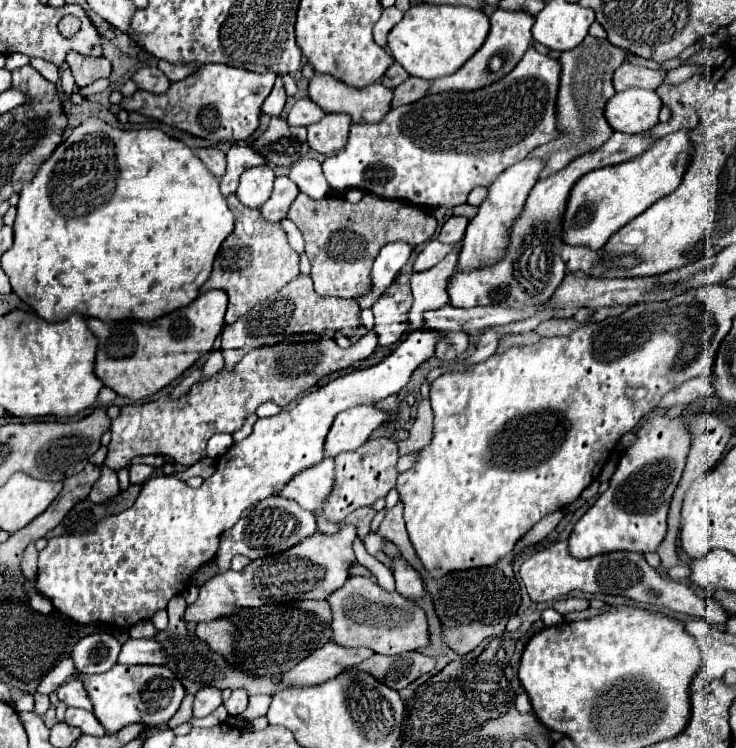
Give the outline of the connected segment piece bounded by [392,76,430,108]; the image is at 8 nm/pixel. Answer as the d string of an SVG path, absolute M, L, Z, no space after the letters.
M408 78L406 82L402 82L396 90L394 90L394 100L392 100L392 108L398 108L402 104L410 104L422 96L426 96L430 88L430 82L420 80L420 78Z

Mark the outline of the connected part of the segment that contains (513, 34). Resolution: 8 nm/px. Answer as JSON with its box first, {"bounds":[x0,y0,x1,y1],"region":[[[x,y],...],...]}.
{"bounds":[430,8,534,94],"region":[[[498,8],[490,16],[490,34],[488,34],[486,42],[482,44],[482,48],[464,66],[460,66],[460,70],[456,70],[452,76],[434,80],[430,94],[446,92],[446,90],[478,90],[478,88],[494,84],[496,80],[506,76],[520,62],[520,58],[532,44],[532,32],[530,32],[532,24],[534,24],[534,16],[530,16],[530,14]]]}

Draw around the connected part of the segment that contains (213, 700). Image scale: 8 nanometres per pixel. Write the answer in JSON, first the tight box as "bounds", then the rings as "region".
{"bounds":[192,686,222,718],"region":[[[212,686],[210,688],[202,688],[194,696],[192,718],[204,718],[204,716],[212,714],[220,704],[222,704],[222,692],[218,688],[212,688]]]}

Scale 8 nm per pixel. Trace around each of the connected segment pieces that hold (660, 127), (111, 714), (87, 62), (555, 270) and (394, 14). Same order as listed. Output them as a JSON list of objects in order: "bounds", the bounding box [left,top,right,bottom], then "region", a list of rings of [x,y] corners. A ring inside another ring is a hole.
[{"bounds":[652,74,702,136],"region":[[[694,74],[690,80],[686,80],[680,86],[658,86],[656,92],[662,98],[662,102],[672,110],[672,118],[666,124],[656,124],[652,132],[656,136],[668,136],[676,130],[694,130],[698,126],[698,114],[696,114],[696,90],[700,86],[702,74]]]},{"bounds":[80,664,186,732],"region":[[[116,664],[112,666],[112,670],[104,674],[94,674],[94,676],[80,674],[80,680],[84,680],[88,696],[94,704],[94,716],[100,720],[106,732],[118,732],[120,728],[134,722],[144,722],[146,726],[158,728],[176,714],[186,696],[184,686],[166,666]]]},{"bounds":[66,50,112,88],"region":[[[73,50],[68,51],[66,62],[68,62],[68,66],[74,74],[74,80],[80,88],[90,86],[98,78],[108,78],[110,70],[112,70],[110,60],[106,60],[106,58],[86,58],[86,56],[80,56],[78,52]]]},{"bounds":[448,132,658,310],"region":[[[614,132],[608,142],[604,142],[598,150],[588,152],[572,160],[566,168],[560,172],[548,176],[546,180],[536,182],[536,186],[530,190],[526,208],[522,216],[516,220],[510,236],[510,246],[504,254],[504,260],[480,268],[474,272],[456,272],[452,274],[448,282],[448,294],[450,294],[450,304],[454,308],[476,308],[476,306],[490,306],[490,304],[502,304],[514,310],[522,310],[524,306],[530,304],[540,304],[546,302],[558,284],[562,282],[566,274],[566,266],[560,258],[560,250],[564,246],[562,242],[562,216],[566,210],[566,200],[572,190],[572,186],[588,172],[596,168],[604,168],[610,164],[622,164],[638,158],[642,152],[652,148],[652,144],[658,138],[642,132],[642,134],[622,134]],[[514,264],[516,264],[516,284],[514,284]]]},{"bounds":[374,6,404,48],"region":[[[396,6],[384,8],[380,20],[374,24],[374,42],[376,42],[378,46],[386,48],[386,36],[388,36],[388,32],[402,20],[402,16],[404,16],[404,14],[402,14]]]}]

